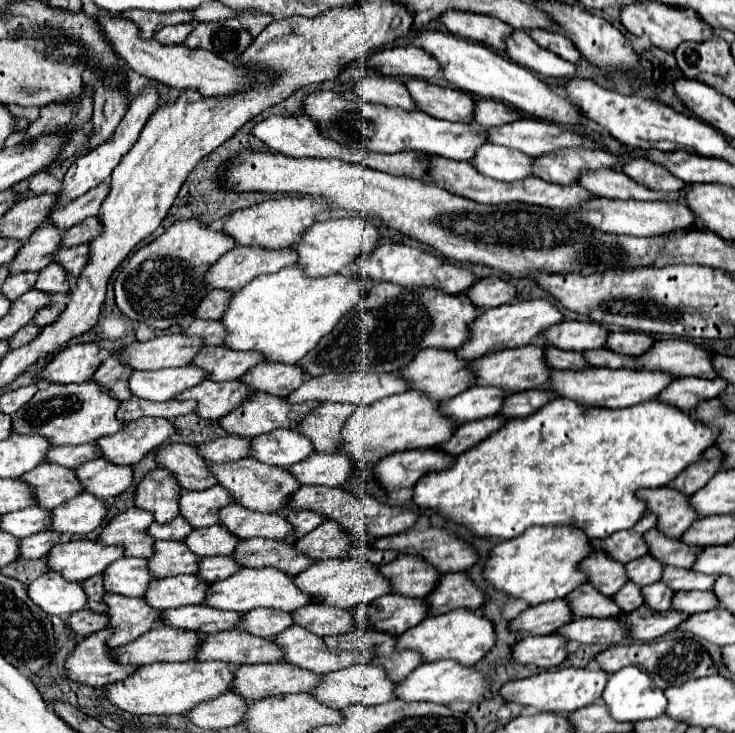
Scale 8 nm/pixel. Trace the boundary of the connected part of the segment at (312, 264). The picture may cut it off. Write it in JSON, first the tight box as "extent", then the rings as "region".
{"extent":[291,217,379,277],"region":[[[343,217],[311,225],[307,231],[303,231],[301,239],[291,245],[291,249],[297,253],[297,265],[303,269],[305,277],[323,277],[353,267],[357,255],[375,249],[377,243],[379,243],[379,231],[375,223],[369,223],[359,217]]]}

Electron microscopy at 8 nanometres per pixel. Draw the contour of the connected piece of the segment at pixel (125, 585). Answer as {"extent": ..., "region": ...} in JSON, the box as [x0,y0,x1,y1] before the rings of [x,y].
{"extent":[103,557,153,597],"region":[[[121,557],[103,571],[103,585],[107,593],[141,597],[147,591],[147,583],[153,581],[147,575],[147,559]]]}

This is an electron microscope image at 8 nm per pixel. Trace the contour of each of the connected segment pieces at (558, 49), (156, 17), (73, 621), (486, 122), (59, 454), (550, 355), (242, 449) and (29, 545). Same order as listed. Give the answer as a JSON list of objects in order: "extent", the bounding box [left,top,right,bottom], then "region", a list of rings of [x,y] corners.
[{"extent":[529,29,581,63],"region":[[[535,29],[535,31],[531,31],[529,35],[531,35],[543,49],[553,51],[555,55],[563,57],[565,61],[577,63],[577,61],[581,59],[581,55],[579,55],[579,51],[575,49],[575,45],[571,43],[571,39],[565,37],[563,33],[557,33],[557,31],[539,31],[539,29]]]},{"extent":[119,9,195,39],"region":[[[131,9],[121,13],[119,17],[127,17],[135,21],[141,29],[141,37],[151,39],[157,31],[161,31],[167,25],[177,23],[193,23],[195,15],[193,11],[171,11],[171,13],[155,13],[155,11],[143,11],[143,9]]]},{"extent":[65,609,107,637],"region":[[[81,609],[81,611],[75,611],[73,615],[69,615],[65,619],[65,625],[69,631],[81,635],[81,637],[87,637],[95,631],[101,631],[107,627],[107,619],[103,619],[103,615],[97,615],[97,613],[91,613],[87,609]]]},{"extent":[473,97,521,127],"region":[[[475,97],[473,113],[475,121],[483,127],[497,127],[499,123],[511,123],[515,119],[521,119],[521,115],[513,107],[505,103],[495,103],[493,99],[479,99],[479,97]]]},{"extent":[47,445,95,469],"region":[[[63,445],[63,447],[51,447],[47,451],[47,463],[63,465],[67,469],[75,469],[79,463],[85,463],[87,459],[95,457],[95,447],[91,445]]]},{"extent":[543,345,587,369],"region":[[[547,345],[543,355],[545,355],[547,365],[555,367],[555,369],[583,369],[583,367],[587,367],[587,361],[583,359],[583,355],[575,353],[575,351],[559,351],[557,347]]]},{"extent":[197,435,249,463],"region":[[[227,435],[227,437],[219,437],[203,445],[197,445],[197,451],[209,463],[237,461],[247,457],[247,443],[249,439],[231,439],[231,435]]]},{"extent":[19,531,59,559],"region":[[[41,531],[29,537],[23,537],[19,543],[19,557],[21,559],[39,559],[51,551],[51,545],[59,541],[59,535],[53,531]]]}]

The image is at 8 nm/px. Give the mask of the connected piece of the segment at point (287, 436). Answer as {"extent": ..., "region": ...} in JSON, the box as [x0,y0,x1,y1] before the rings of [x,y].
{"extent":[249,429,311,467],"region":[[[275,429],[267,435],[257,435],[251,439],[249,457],[273,465],[273,467],[291,467],[311,455],[311,441],[291,429]]]}

